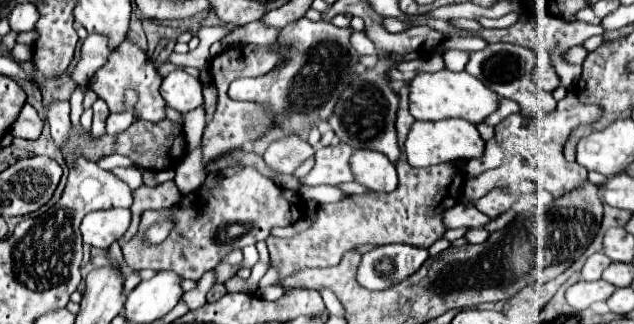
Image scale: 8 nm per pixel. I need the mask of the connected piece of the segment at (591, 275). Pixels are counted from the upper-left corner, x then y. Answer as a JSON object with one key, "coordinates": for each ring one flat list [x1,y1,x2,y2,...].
{"coordinates":[[595,253,591,255,585,265,583,265,583,271,581,271,581,277,585,281,597,281,601,279,601,273,603,269,607,269,611,265,611,259,605,255,605,253]]}

